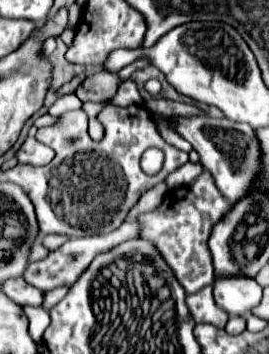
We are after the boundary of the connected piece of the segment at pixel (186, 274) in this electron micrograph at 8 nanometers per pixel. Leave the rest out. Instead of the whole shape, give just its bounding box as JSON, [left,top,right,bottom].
[137,171,231,293]

